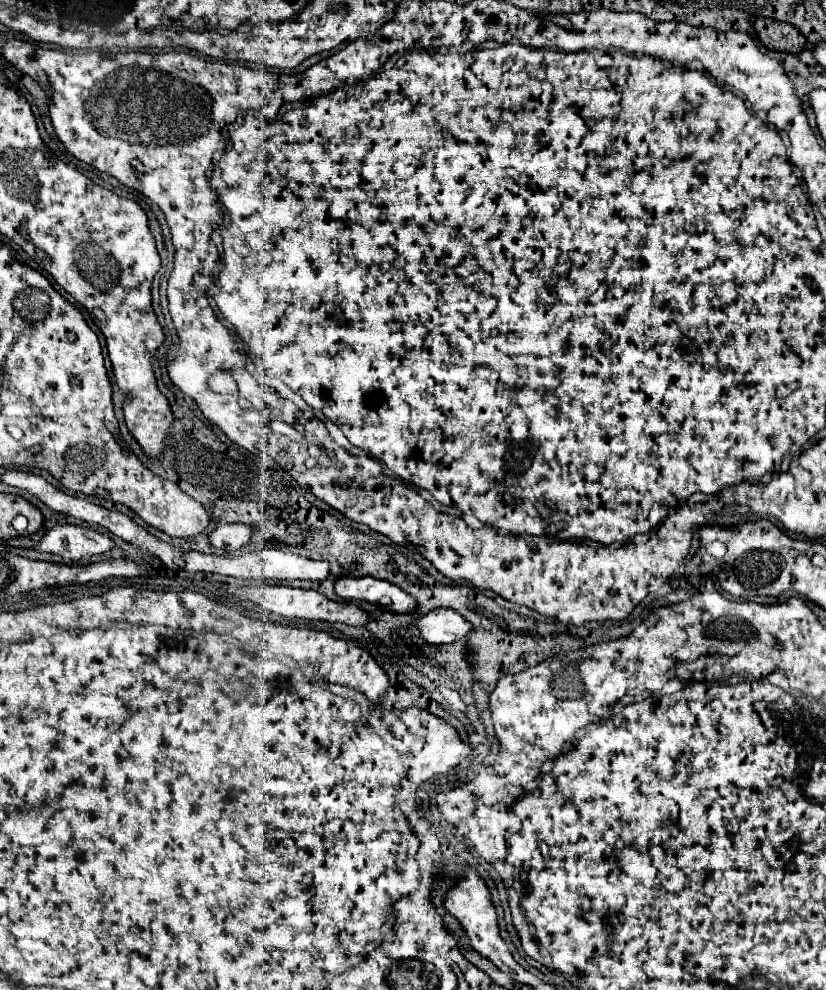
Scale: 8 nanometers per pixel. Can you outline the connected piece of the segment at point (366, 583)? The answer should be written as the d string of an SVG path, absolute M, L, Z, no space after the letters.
M348 575L336 577L334 591L344 601L364 599L380 609L394 613L406 613L416 607L416 601L400 587L374 577L348 577Z

